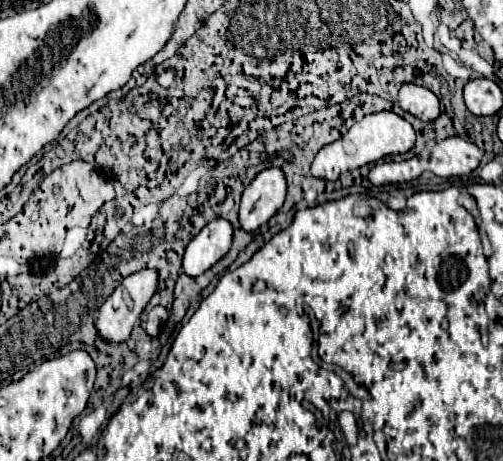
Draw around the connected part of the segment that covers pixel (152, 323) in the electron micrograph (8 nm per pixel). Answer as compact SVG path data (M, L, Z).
M154 307L150 313L148 313L148 321L146 321L146 333L150 337L158 337L160 333L160 327L168 321L168 311L164 307Z

